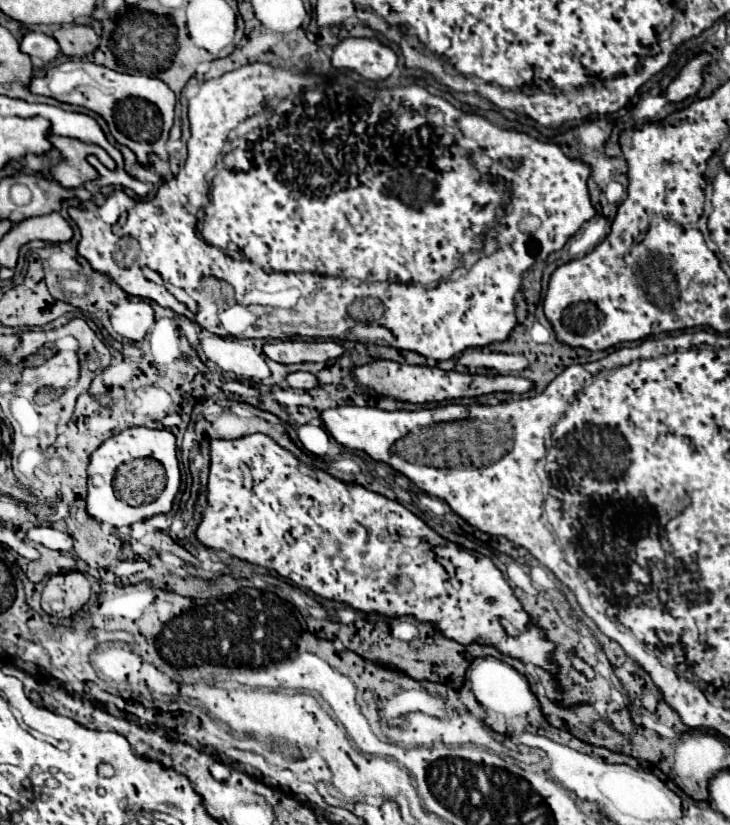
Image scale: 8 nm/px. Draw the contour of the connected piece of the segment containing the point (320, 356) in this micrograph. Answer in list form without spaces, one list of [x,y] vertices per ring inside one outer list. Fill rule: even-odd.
[[[278,339],[268,341],[264,347],[264,355],[276,363],[306,363],[306,361],[328,361],[334,357],[342,357],[346,349],[336,341],[292,341]]]

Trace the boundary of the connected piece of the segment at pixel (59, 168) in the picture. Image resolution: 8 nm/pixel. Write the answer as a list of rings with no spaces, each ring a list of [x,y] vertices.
[[[50,135],[48,137],[52,145],[56,145],[56,151],[60,153],[60,163],[52,167],[52,179],[58,181],[62,187],[80,187],[90,179],[96,179],[98,173],[86,163],[86,155],[96,155],[102,159],[102,165],[114,169],[116,163],[112,157],[92,143],[80,143],[76,139]]]

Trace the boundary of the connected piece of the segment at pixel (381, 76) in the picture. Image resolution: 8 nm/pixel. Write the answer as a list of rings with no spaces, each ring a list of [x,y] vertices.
[[[344,39],[334,47],[332,67],[352,69],[370,81],[384,81],[396,69],[396,53],[376,39]]]

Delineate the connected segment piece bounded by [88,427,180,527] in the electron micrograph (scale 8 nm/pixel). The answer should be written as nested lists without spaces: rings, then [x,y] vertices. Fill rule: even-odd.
[[[132,427],[132,429],[126,429],[114,437],[106,439],[92,453],[90,465],[88,465],[88,513],[100,523],[110,523],[114,527],[128,527],[136,521],[142,521],[142,519],[148,519],[148,517],[154,517],[160,513],[168,513],[172,509],[172,501],[174,501],[174,495],[178,493],[178,487],[180,487],[180,471],[178,471],[178,459],[176,459],[176,437],[166,429]],[[136,457],[150,457],[150,459],[156,459],[158,463],[162,463],[162,467],[166,471],[166,487],[158,495],[156,501],[140,503],[140,505],[132,507],[114,495],[112,477],[120,463],[128,463]]]

